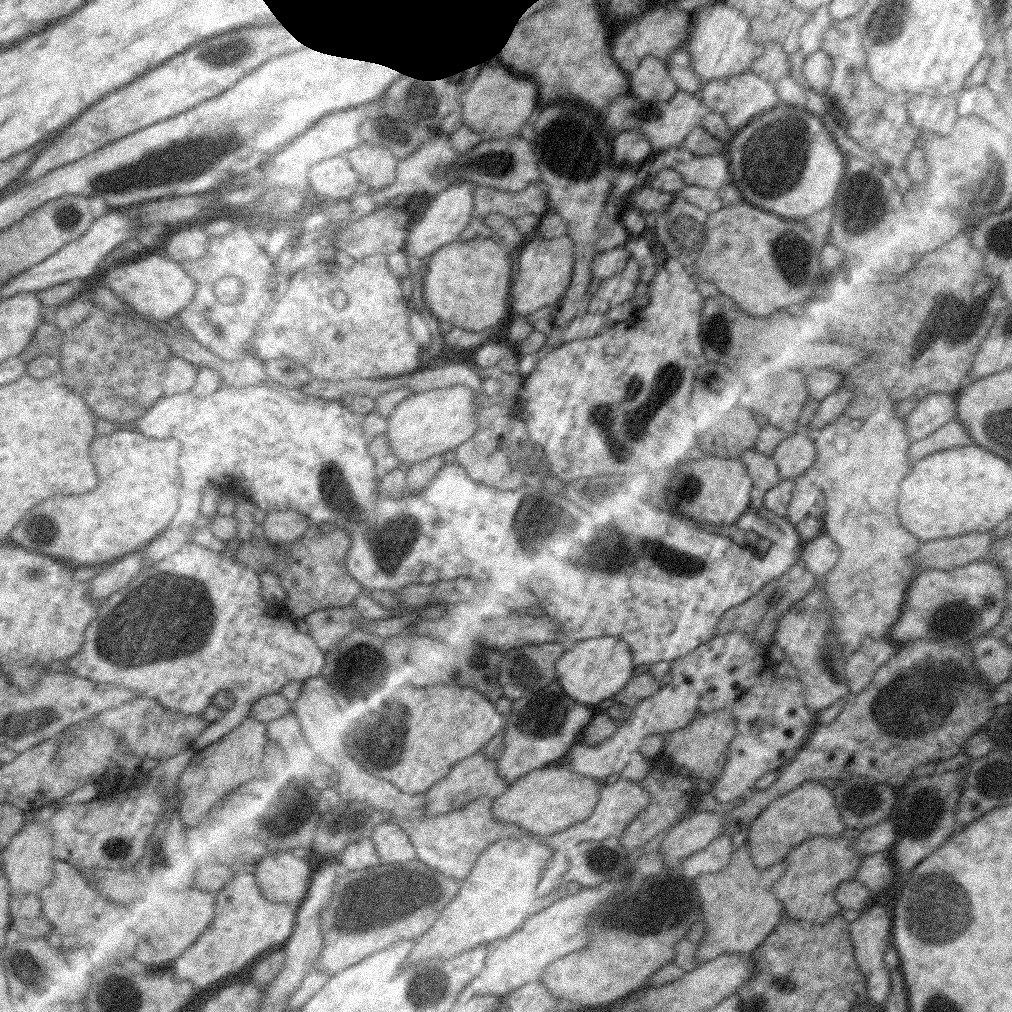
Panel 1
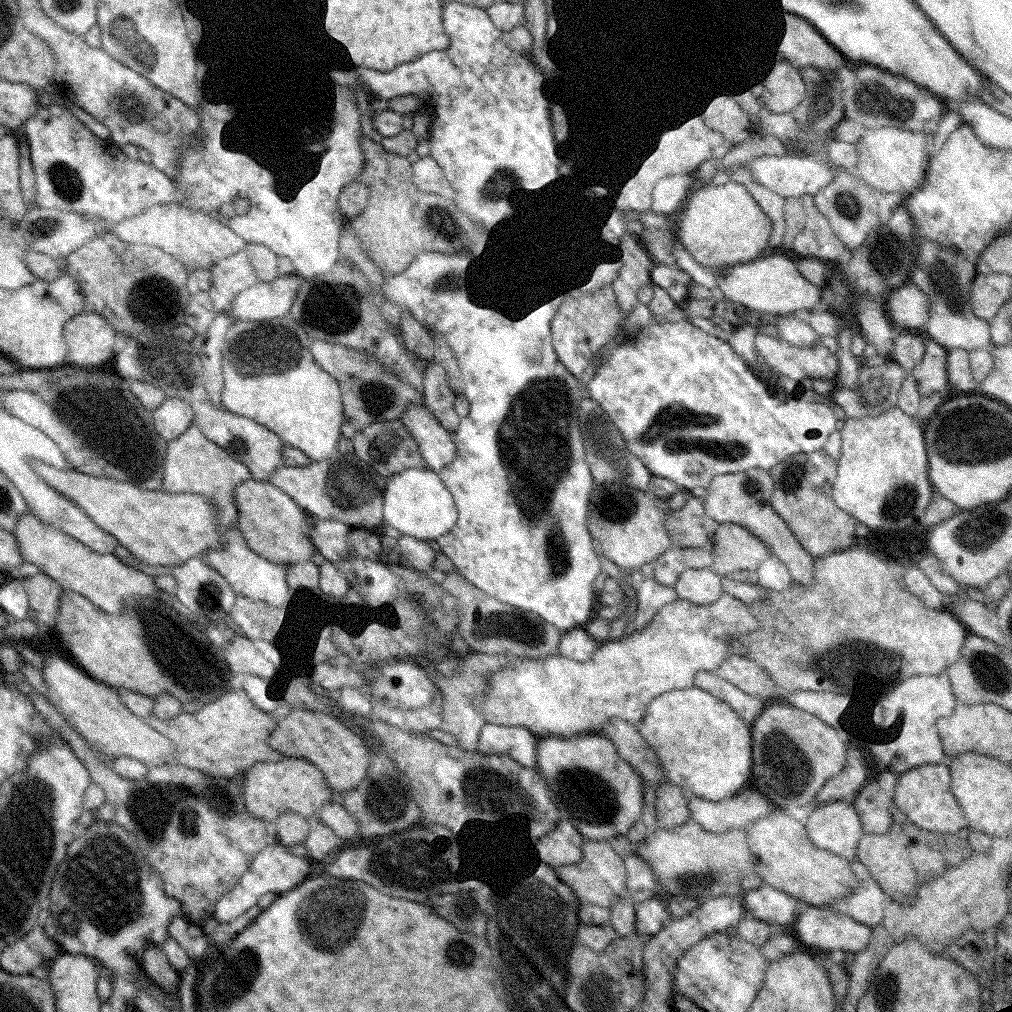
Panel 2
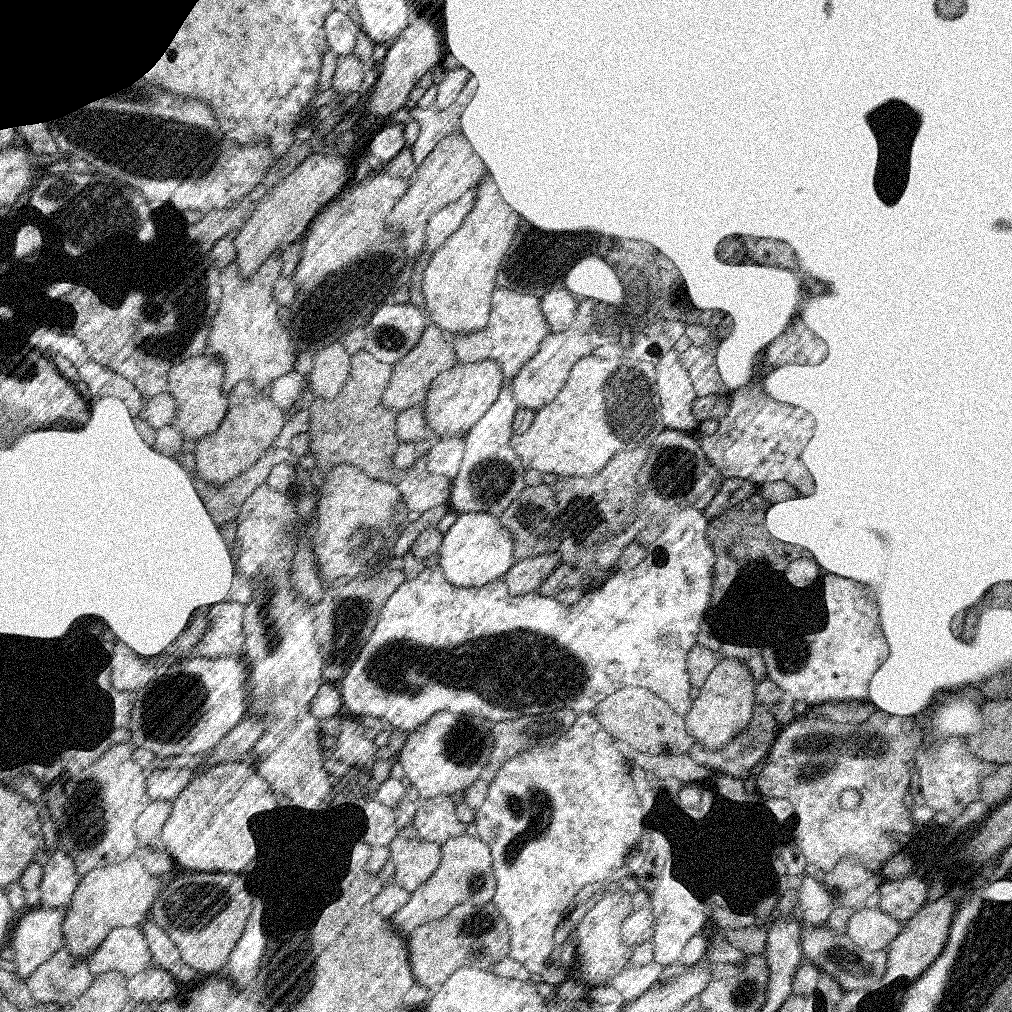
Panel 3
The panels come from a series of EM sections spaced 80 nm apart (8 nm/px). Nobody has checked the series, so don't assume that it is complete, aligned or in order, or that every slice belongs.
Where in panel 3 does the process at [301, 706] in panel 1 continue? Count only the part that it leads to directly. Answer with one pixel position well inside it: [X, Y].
[675, 393]

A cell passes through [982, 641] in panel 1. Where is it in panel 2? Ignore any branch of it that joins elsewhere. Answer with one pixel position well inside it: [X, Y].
[562, 847]

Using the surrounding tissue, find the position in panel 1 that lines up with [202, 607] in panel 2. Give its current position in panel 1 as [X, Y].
[605, 871]

